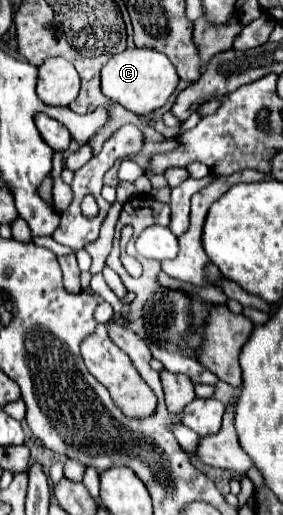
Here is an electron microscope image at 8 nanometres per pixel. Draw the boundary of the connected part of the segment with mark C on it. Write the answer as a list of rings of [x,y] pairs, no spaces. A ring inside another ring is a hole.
[[[125,49],[123,53],[113,55],[101,69],[101,89],[105,97],[121,103],[125,109],[137,115],[147,115],[163,107],[171,93],[177,89],[177,83],[179,75],[175,73],[171,61],[163,53],[153,49]]]

